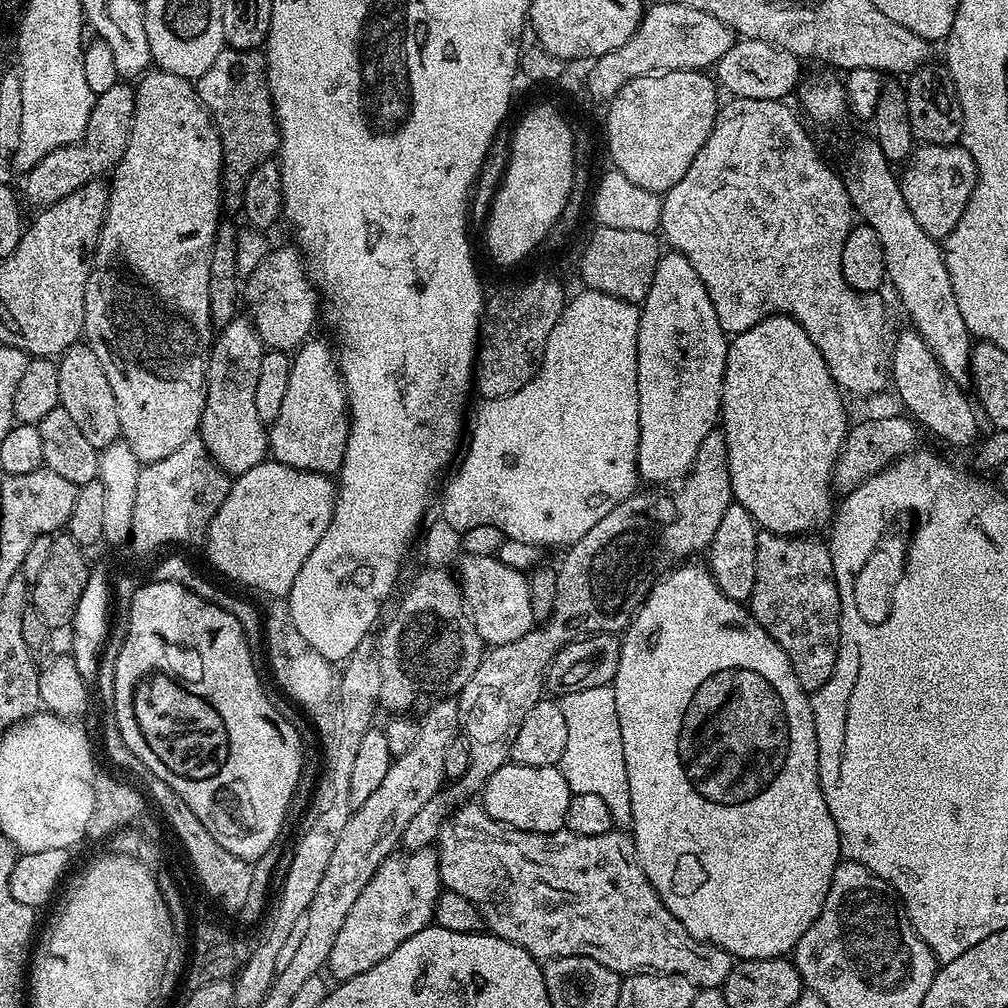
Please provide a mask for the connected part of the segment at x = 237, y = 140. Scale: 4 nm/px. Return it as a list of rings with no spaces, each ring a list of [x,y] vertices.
[[[225,47],[214,58],[210,70],[195,81],[196,94],[204,109],[212,116],[224,151],[224,171],[222,173],[222,204],[225,209],[239,213],[244,199],[244,187],[257,164],[275,157],[280,147],[280,128],[276,124],[276,111],[272,105],[272,95],[268,85],[268,66],[264,63],[263,51],[255,48]]]

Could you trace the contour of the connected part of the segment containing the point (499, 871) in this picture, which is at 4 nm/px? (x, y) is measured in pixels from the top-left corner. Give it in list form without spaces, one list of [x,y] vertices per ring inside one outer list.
[[[459,805],[440,828],[440,882],[447,891],[462,894],[462,898],[478,906],[478,914],[482,914],[484,927],[491,935],[522,946],[541,962],[553,956],[585,956],[621,974],[647,970],[685,976],[697,989],[720,988],[726,982],[734,957],[694,938],[666,910],[638,862],[636,847],[627,831],[613,830],[597,836],[576,836],[567,830],[527,832],[491,820],[486,809],[474,805]]]

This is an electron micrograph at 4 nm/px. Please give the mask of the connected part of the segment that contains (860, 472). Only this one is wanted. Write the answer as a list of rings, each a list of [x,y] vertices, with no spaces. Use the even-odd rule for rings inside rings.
[[[907,415],[876,416],[873,420],[860,420],[849,427],[846,438],[842,442],[842,450],[836,459],[836,469],[832,471],[832,490],[836,494],[852,492],[862,482],[877,476],[883,468],[895,464],[902,456],[917,447],[917,425]]]

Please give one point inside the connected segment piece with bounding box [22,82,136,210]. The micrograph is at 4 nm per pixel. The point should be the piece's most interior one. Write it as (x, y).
(64, 170)

